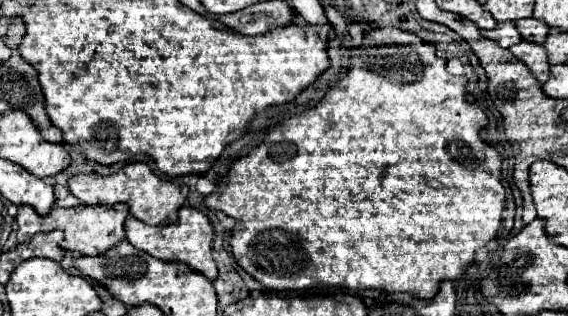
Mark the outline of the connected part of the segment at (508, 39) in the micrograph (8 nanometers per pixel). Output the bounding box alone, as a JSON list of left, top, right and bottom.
[481,21,521,47]

